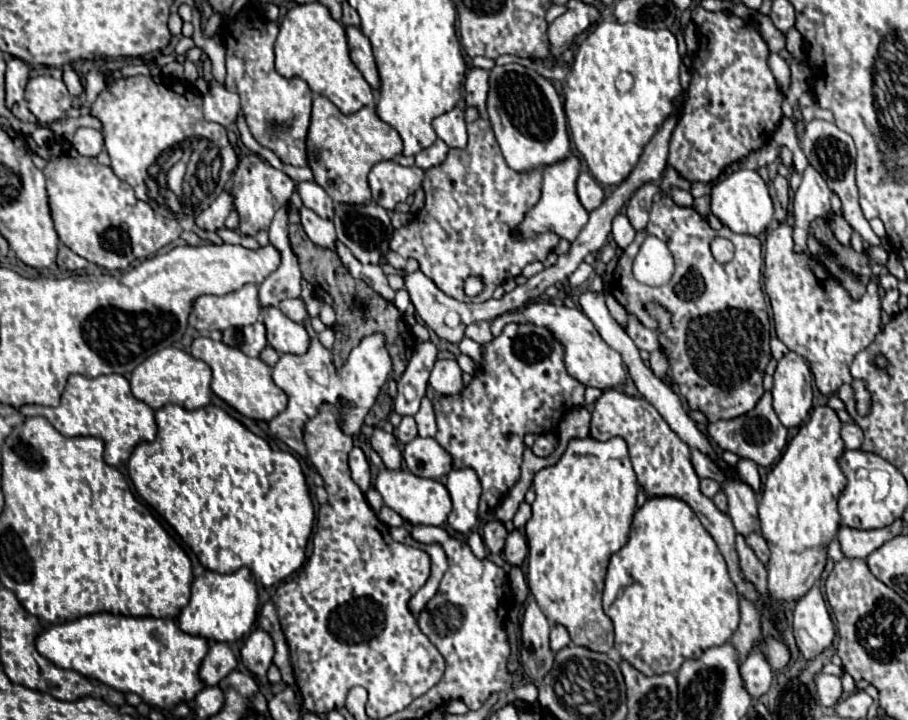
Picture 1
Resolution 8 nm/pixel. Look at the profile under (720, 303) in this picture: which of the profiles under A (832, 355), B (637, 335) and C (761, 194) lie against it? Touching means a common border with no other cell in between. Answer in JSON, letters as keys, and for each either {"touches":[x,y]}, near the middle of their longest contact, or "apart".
{"A":{"touches":[762,275]},"B":{"touches":[641,321]},"C":{"touches":[738,232]}}

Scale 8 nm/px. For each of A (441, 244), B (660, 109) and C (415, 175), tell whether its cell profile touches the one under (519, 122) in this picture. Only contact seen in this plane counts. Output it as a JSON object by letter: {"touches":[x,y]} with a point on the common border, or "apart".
{"A":{"touches":[502,154]},"B":{"touches":[565,118]},"C":"apart"}

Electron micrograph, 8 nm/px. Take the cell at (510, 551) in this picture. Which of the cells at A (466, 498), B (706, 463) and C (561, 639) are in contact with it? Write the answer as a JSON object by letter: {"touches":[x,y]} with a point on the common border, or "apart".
{"A":"apart","B":"apart","C":"apart"}

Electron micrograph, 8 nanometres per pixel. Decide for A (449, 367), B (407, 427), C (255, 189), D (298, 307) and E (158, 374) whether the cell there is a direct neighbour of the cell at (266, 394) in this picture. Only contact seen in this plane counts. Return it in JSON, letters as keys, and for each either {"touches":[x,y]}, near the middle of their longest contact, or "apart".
{"A":"apart","B":"apart","C":"apart","D":"apart","E":{"touches":[207,364]}}

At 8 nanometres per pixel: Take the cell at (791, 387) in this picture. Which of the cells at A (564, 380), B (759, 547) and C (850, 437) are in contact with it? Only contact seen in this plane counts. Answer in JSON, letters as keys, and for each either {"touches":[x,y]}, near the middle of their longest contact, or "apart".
{"A":"apart","B":"apart","C":"apart"}

